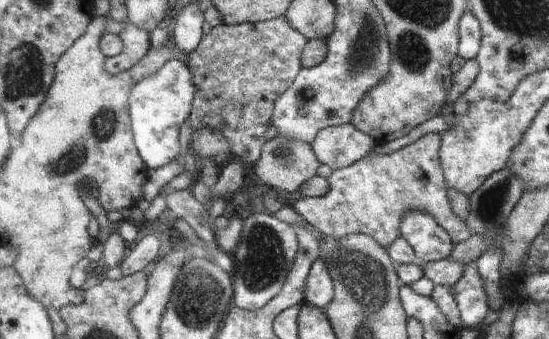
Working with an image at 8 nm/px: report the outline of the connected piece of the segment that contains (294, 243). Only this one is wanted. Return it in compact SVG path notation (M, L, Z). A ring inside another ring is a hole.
M262 211L245 213L237 248L229 255L233 260L234 306L258 311L276 298L299 250L299 239L293 225Z

